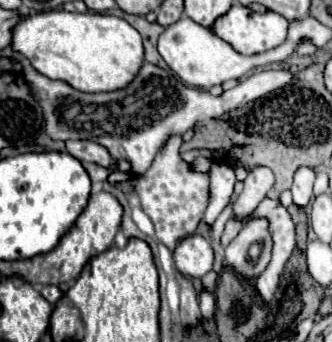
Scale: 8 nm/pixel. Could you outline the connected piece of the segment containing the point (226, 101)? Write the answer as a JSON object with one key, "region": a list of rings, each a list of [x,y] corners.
{"region":[[[26,57],[20,59],[20,65],[26,85],[28,89],[32,89],[32,97],[36,97],[42,109],[46,133],[50,139],[96,141],[102,147],[106,147],[108,153],[112,153],[112,157],[122,157],[130,161],[130,173],[136,177],[146,173],[146,169],[154,161],[154,155],[168,141],[168,137],[184,135],[188,129],[194,127],[194,123],[202,123],[212,117],[222,117],[224,113],[266,97],[266,93],[272,93],[292,81],[290,71],[264,69],[240,81],[236,87],[224,91],[222,95],[212,95],[210,91],[194,89],[180,83],[170,71],[164,71],[152,63],[144,63],[136,79],[126,89],[92,95],[76,91],[64,81],[52,81],[44,77],[36,69],[32,69]]]}

